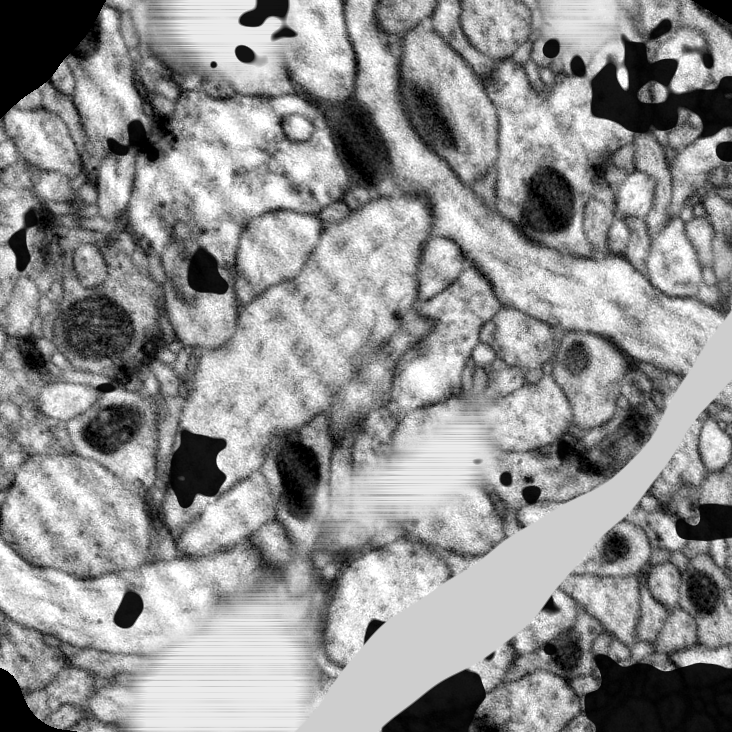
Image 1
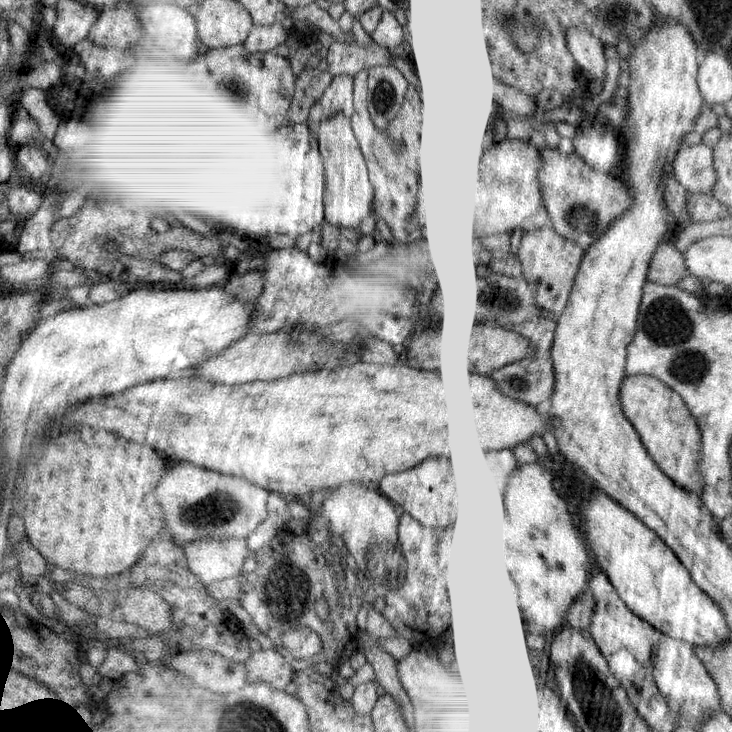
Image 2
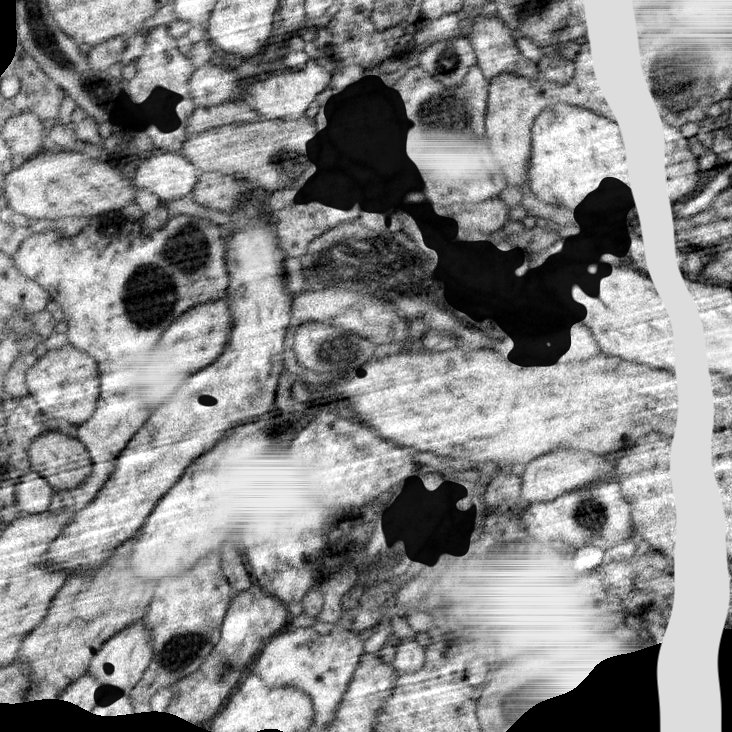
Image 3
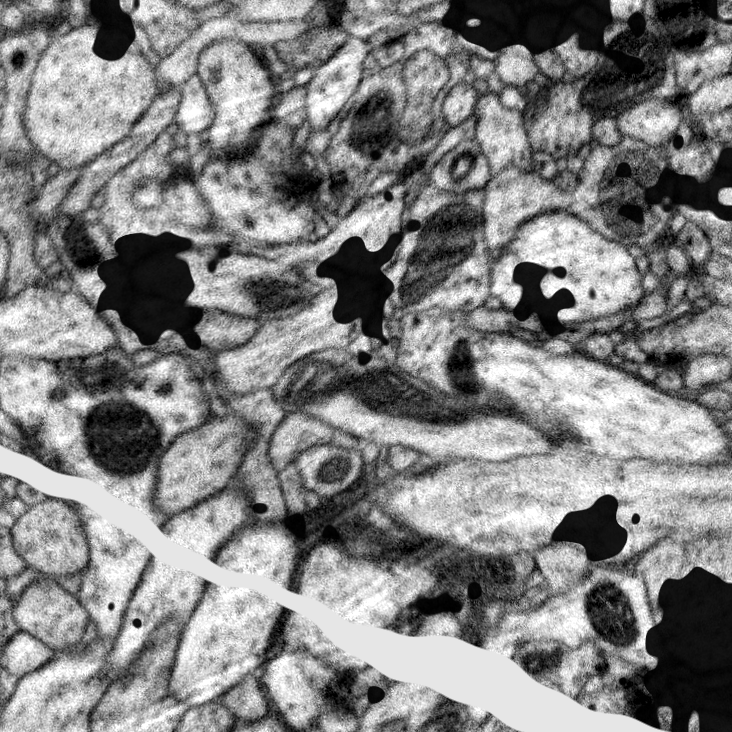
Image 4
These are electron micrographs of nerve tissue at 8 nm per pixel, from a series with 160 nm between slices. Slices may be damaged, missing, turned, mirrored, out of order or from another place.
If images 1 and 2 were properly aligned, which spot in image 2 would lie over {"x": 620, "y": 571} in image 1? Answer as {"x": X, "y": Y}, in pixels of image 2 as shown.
{"x": 377, "y": 78}

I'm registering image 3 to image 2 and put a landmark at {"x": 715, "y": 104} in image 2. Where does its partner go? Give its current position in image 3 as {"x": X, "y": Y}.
{"x": 189, "y": 35}

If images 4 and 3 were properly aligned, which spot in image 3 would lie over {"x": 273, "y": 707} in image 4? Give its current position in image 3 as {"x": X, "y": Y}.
{"x": 246, "y": 564}

